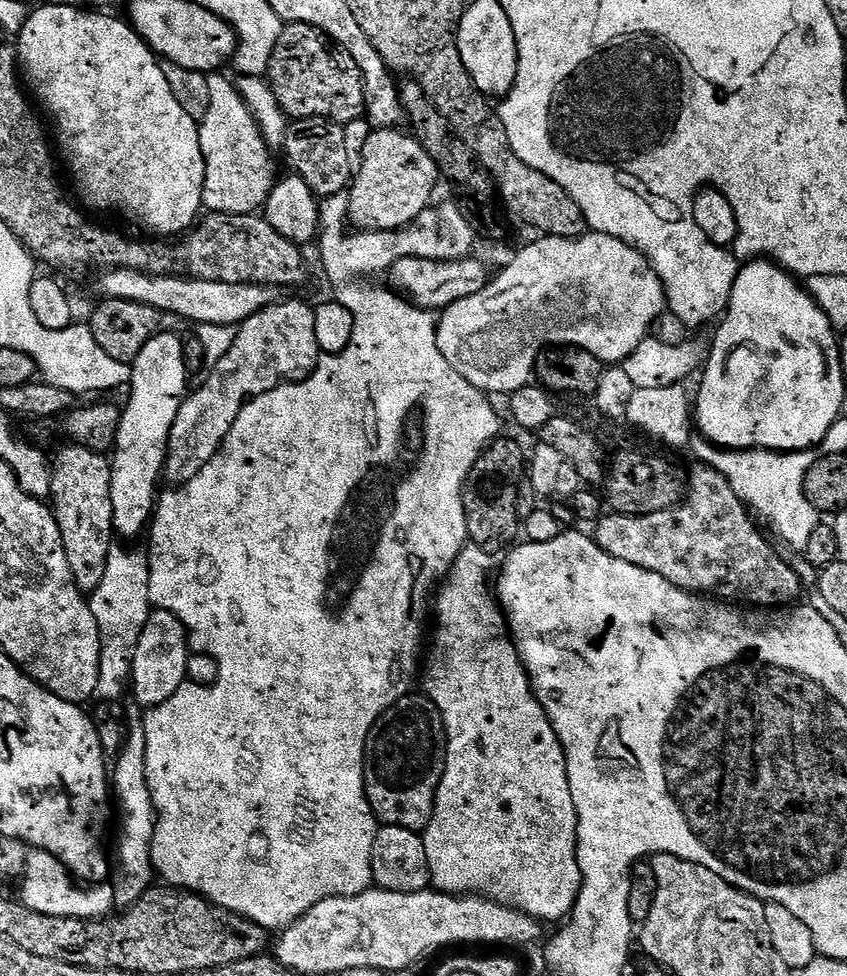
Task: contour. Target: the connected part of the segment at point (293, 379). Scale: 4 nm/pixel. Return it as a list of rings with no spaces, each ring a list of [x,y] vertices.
[[[284,298],[279,303],[272,304],[254,314],[237,327],[234,344],[203,377],[204,385],[196,389],[193,387],[181,402],[181,409],[178,410],[173,429],[170,430],[168,455],[165,458],[163,470],[163,479],[172,483],[169,485],[185,484],[190,478],[194,478],[194,474],[198,474],[198,470],[202,470],[202,466],[206,466],[206,462],[210,462],[210,458],[214,458],[226,434],[230,434],[230,426],[234,426],[238,414],[251,397],[266,394],[283,384],[298,384],[312,375],[322,355],[315,334],[315,312],[316,309],[312,304],[303,304],[300,300]]]

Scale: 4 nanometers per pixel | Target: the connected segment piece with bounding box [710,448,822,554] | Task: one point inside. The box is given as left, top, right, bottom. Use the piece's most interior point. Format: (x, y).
(771, 483)

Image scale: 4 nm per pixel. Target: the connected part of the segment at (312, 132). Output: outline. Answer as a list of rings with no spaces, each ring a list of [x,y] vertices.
[[[313,118],[310,120],[292,120],[285,130],[283,154],[288,155],[292,163],[291,171],[300,176],[310,186],[318,198],[327,198],[345,191],[349,187],[354,173],[346,160],[346,134],[343,124],[332,120]]]

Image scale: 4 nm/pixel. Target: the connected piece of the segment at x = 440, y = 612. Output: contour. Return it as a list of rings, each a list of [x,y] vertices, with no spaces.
[[[471,542],[465,544],[464,549],[458,554],[456,561],[450,566],[447,576],[444,577],[442,583],[439,585],[438,591],[434,596],[434,612],[436,608],[436,633],[432,636],[432,649],[427,649],[426,652],[426,667],[422,672],[422,680],[424,676],[424,689],[422,689],[423,695],[427,699],[431,700],[436,706],[437,712],[440,714],[440,720],[444,724],[444,773],[442,774],[442,782],[438,786],[438,794],[436,795],[436,801],[434,802],[434,810],[432,811],[432,817],[428,823],[428,827],[424,829],[422,835],[424,838],[424,845],[426,846],[426,862],[428,863],[428,869],[430,870],[430,878],[432,879],[431,887],[437,892],[446,892],[449,896],[482,896],[486,900],[493,900],[495,904],[504,904],[507,908],[513,908],[519,912],[525,912],[528,916],[533,916],[535,920],[541,922],[547,922],[547,920],[557,920],[557,922],[563,921],[565,918],[571,916],[572,907],[576,904],[576,899],[580,893],[580,883],[582,882],[582,874],[580,873],[580,867],[578,866],[578,850],[576,849],[576,835],[578,834],[578,814],[574,810],[574,798],[570,798],[570,778],[566,774],[566,754],[564,753],[564,747],[558,742],[558,734],[554,734],[554,726],[550,722],[550,718],[546,714],[546,710],[542,710],[542,706],[538,702],[538,698],[532,692],[532,681],[528,678],[528,672],[524,668],[523,662],[519,658],[519,652],[516,649],[513,639],[509,633],[508,621],[504,612],[501,609],[500,604],[497,601],[497,597],[494,595],[493,589],[488,589],[488,583],[490,585],[494,580],[494,570],[492,574],[492,560],[494,560],[493,553],[482,550],[482,546],[473,544]]]

